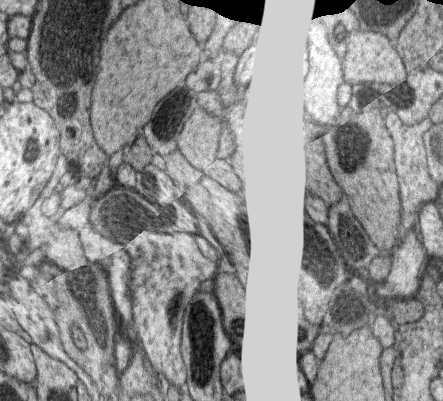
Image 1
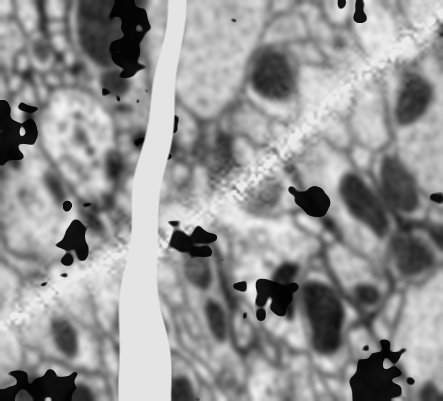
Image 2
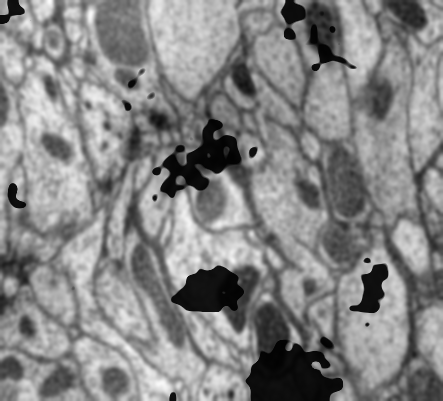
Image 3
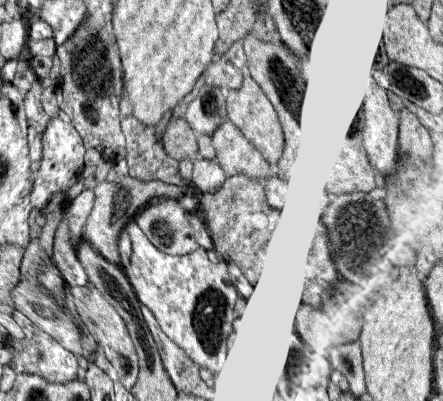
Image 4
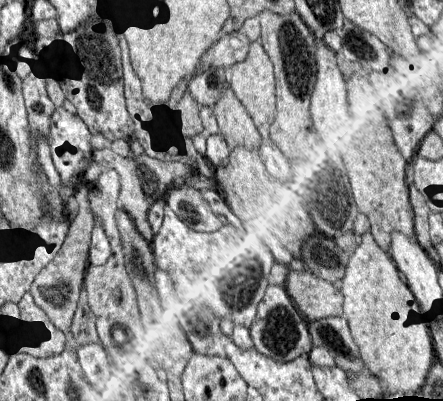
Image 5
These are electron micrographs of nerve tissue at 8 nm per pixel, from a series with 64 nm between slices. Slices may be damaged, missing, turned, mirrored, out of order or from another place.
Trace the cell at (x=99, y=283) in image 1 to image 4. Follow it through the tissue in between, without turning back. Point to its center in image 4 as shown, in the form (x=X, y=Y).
(x=153, y=386)

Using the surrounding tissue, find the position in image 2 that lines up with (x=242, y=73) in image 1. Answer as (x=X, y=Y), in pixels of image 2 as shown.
(x=335, y=19)

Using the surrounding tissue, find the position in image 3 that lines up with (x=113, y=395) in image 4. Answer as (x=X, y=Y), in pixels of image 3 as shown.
(x=124, y=365)

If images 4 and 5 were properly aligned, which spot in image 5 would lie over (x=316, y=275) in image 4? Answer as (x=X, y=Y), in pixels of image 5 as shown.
(x=303, y=231)

